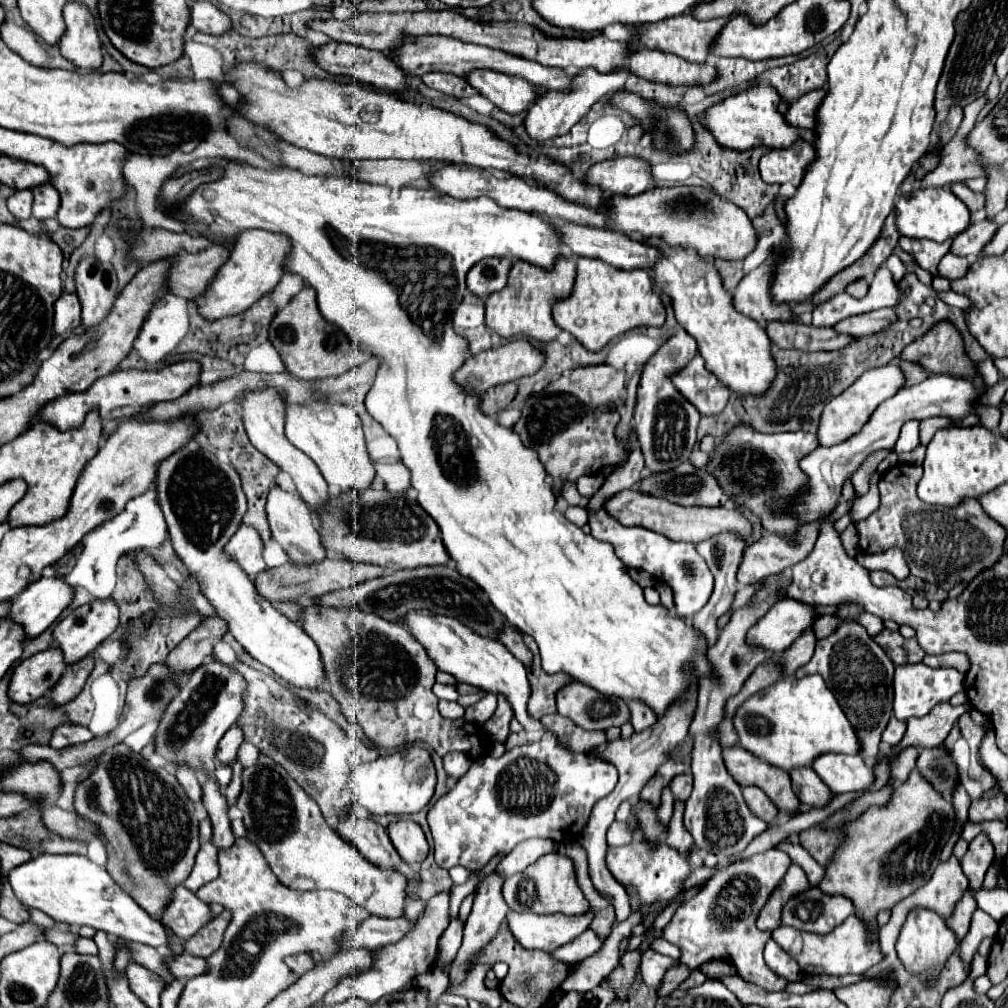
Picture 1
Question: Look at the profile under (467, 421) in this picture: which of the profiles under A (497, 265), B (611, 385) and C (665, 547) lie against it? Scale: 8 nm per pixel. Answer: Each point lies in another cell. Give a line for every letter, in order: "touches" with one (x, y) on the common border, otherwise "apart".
A: touches (481, 260)
B: touches (538, 459)
C: touches (613, 548)

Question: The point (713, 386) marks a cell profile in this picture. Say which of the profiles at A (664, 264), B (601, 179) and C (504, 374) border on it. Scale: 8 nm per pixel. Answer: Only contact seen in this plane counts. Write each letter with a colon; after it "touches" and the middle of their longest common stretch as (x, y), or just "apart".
A: touches (713, 374)
B: apart
C: apart

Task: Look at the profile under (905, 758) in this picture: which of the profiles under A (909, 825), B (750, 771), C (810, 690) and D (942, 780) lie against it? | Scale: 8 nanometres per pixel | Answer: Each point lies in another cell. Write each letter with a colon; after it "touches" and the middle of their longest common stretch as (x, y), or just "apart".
A: touches (907, 778)
B: apart
C: apart
D: touches (917, 758)

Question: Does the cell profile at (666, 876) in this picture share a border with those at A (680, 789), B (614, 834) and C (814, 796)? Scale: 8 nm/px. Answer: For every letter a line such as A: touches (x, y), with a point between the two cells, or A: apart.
A: apart
B: touches (621, 845)
C: apart

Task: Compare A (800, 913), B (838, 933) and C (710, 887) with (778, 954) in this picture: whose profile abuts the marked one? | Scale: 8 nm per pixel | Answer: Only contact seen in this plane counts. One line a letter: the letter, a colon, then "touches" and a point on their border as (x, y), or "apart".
A: apart
B: touches (788, 954)
C: touches (768, 966)

